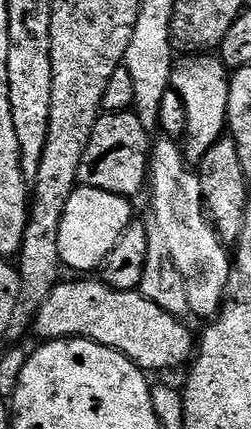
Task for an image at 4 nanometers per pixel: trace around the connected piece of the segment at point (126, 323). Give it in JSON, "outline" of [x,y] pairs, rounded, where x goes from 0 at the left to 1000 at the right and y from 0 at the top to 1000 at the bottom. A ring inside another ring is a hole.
{"outline":[[[255,653],[223,664],[179,706],[163,706],[139,727],[131,767],[171,790],[331,786],[347,795],[382,795],[498,828],[550,860],[574,865],[697,860],[709,851],[741,853],[765,839],[785,795],[769,776],[761,786],[717,741],[661,730],[550,678],[450,674],[406,653],[299,653],[315,655]]]}

